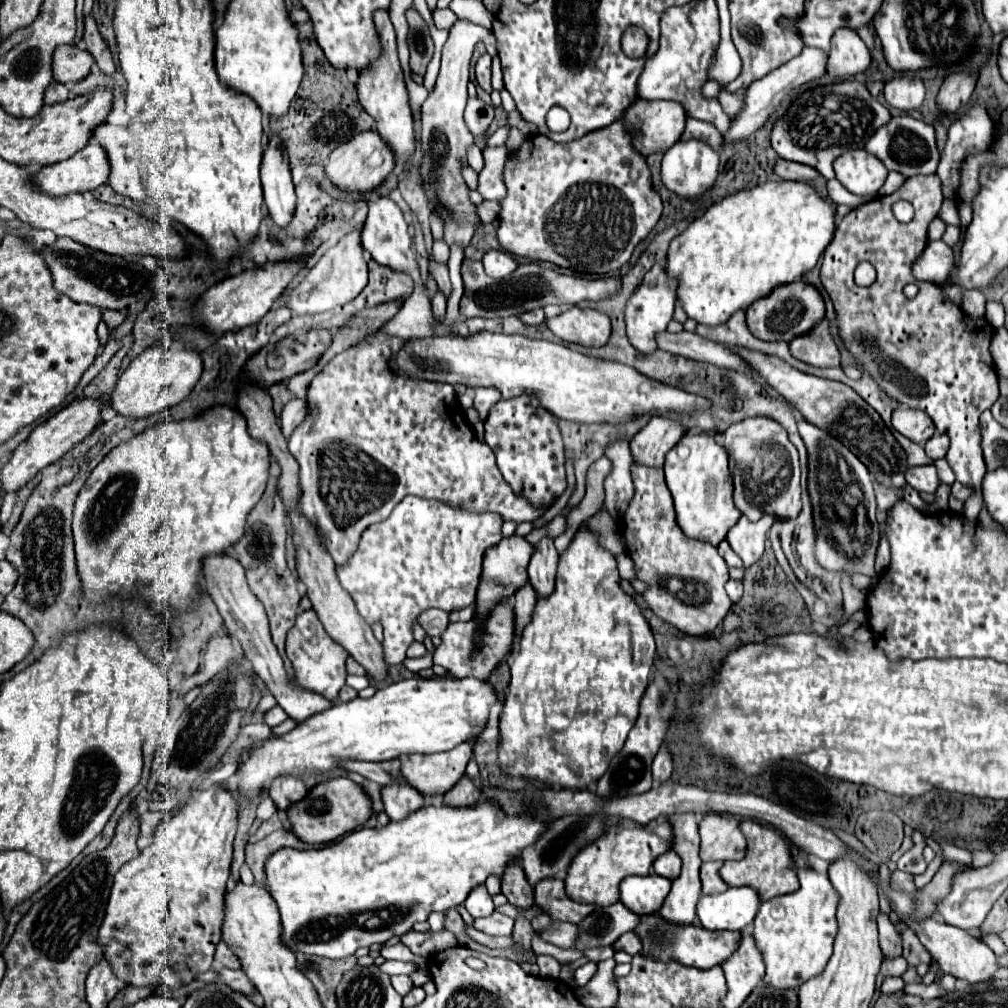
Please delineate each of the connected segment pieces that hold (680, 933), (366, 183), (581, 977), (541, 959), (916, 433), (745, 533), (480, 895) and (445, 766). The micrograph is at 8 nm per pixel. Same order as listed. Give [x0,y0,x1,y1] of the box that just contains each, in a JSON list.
[[634,913,740,969],[324,131,396,193],[574,963,596,987],[536,955,561,979],[892,405,936,445],[726,515,774,567],[464,885,494,919],[398,741,474,797]]

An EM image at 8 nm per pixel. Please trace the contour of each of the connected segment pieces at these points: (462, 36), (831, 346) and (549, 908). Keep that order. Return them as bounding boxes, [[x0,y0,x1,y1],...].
[[420,19,492,229],[790,319,840,367],[534,879,594,923]]

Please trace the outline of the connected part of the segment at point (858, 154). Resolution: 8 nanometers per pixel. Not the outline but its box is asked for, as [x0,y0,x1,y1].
[834,149,888,195]

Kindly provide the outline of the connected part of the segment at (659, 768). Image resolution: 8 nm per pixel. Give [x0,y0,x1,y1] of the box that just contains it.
[651,743,672,783]

